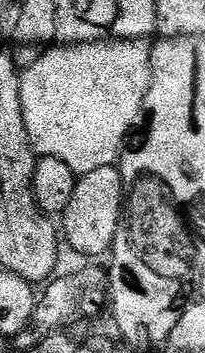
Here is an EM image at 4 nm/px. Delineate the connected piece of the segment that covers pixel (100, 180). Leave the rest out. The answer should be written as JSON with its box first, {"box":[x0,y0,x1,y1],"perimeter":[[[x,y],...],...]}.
{"box":[60,166,123,256],"perimeter":[[[117,166],[92,169],[92,173],[79,178],[76,193],[72,193],[72,201],[60,217],[60,231],[64,236],[65,246],[67,243],[78,255],[105,256],[113,248],[123,210],[122,175]]]}

